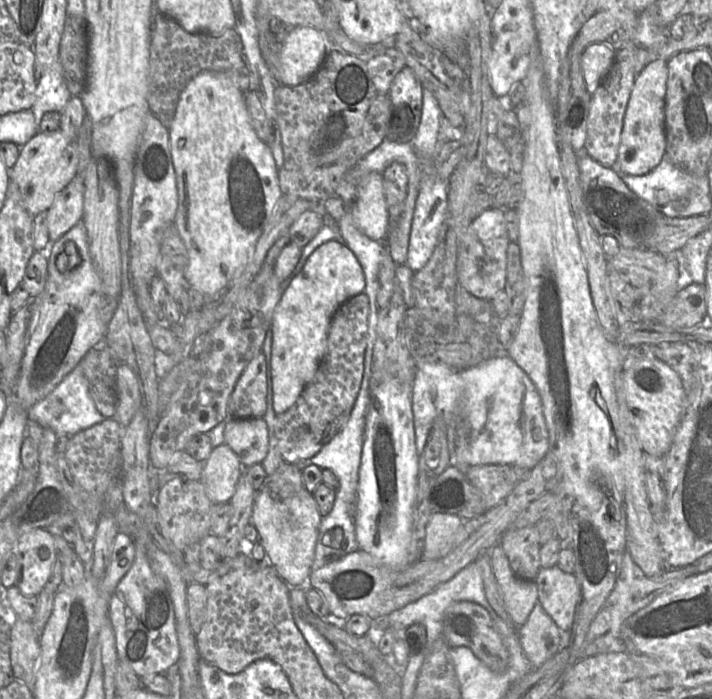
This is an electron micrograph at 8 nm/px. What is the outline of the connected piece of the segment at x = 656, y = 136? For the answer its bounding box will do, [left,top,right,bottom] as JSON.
[618,61,667,175]

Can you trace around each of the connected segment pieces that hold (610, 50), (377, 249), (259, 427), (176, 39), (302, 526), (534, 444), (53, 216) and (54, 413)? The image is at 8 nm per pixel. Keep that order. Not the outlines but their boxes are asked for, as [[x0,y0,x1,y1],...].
[[581,42,616,94],[282,212,386,370],[224,418,268,467],[147,13,250,129],[251,489,321,588],[412,353,549,469],[47,176,85,242],[28,364,106,437]]

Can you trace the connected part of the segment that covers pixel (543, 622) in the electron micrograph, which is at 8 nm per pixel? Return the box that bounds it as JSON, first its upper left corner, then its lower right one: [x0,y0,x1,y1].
[517,602,561,668]

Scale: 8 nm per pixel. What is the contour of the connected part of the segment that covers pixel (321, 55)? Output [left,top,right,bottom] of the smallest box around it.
[279,26,327,86]

